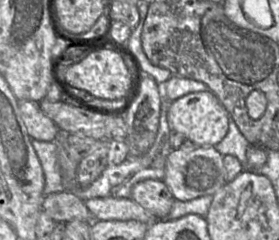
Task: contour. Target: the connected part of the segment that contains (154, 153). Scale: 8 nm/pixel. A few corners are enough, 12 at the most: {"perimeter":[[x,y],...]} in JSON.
{"perimeter":[[159,84],[159,126],[141,156],[108,165],[89,186],[69,190],[83,201],[130,198],[144,180],[163,180],[172,129]]}

